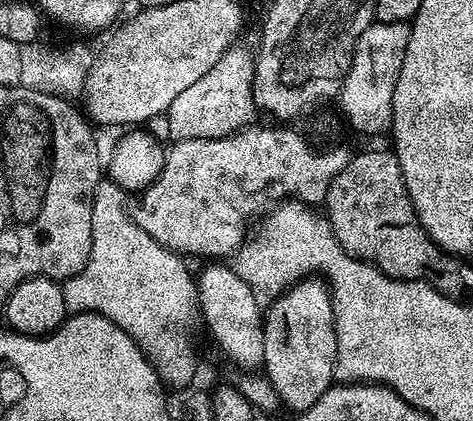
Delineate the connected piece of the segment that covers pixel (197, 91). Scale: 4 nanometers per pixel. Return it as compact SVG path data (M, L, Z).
M241 46L228 48L208 74L197 79L197 82L173 99L165 114L172 142L227 138L254 122L254 115L257 115L252 93L255 59L251 51Z

